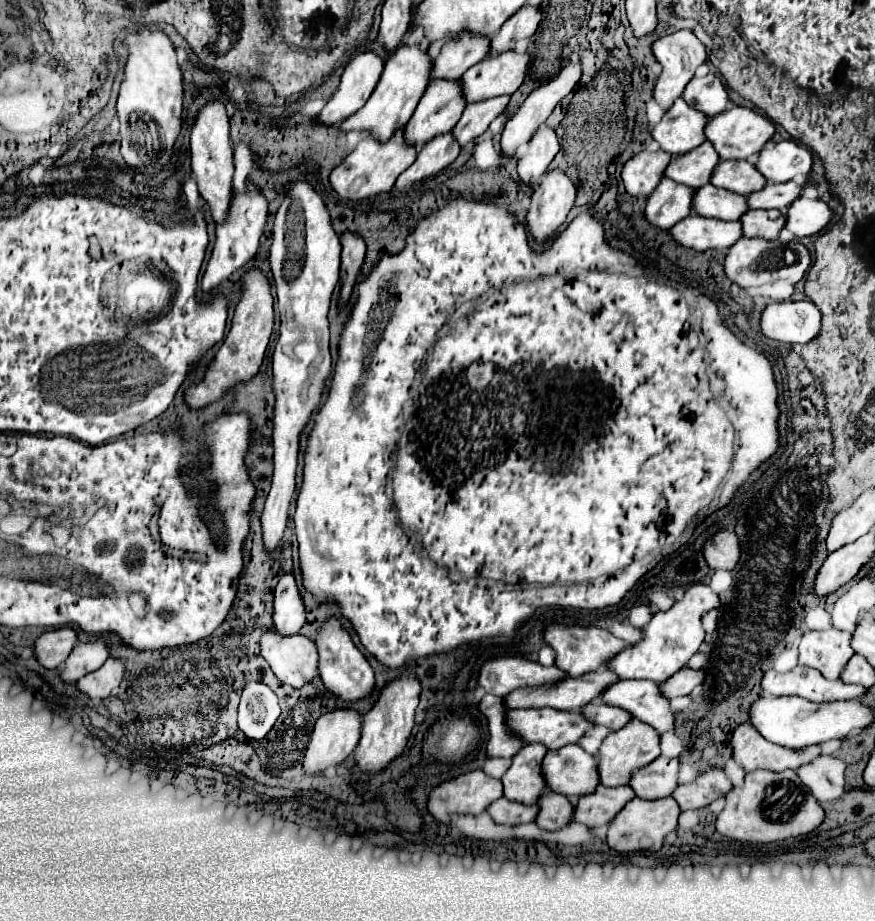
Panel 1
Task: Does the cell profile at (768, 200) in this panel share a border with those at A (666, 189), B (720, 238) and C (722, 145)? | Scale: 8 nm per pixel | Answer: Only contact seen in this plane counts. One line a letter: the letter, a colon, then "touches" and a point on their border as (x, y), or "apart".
A: apart
B: apart
C: apart

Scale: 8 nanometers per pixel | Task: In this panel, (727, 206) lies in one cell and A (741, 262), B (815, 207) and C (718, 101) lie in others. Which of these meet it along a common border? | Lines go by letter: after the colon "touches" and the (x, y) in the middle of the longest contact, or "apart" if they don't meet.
A: apart
B: apart
C: apart

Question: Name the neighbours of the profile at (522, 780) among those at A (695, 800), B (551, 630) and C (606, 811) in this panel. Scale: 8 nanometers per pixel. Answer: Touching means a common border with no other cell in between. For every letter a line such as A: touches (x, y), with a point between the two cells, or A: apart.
A: apart
B: apart
C: apart

